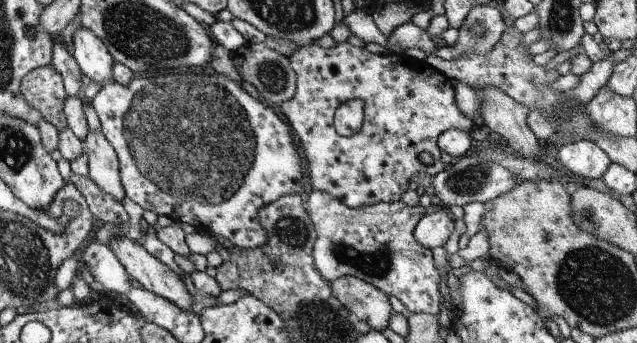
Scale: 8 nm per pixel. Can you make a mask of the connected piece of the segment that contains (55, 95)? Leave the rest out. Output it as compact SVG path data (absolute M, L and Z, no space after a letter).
M52 64L28 72L28 75L24 76L21 81L20 92L28 108L36 110L58 131L68 128L64 113L64 102L68 94L60 74Z

